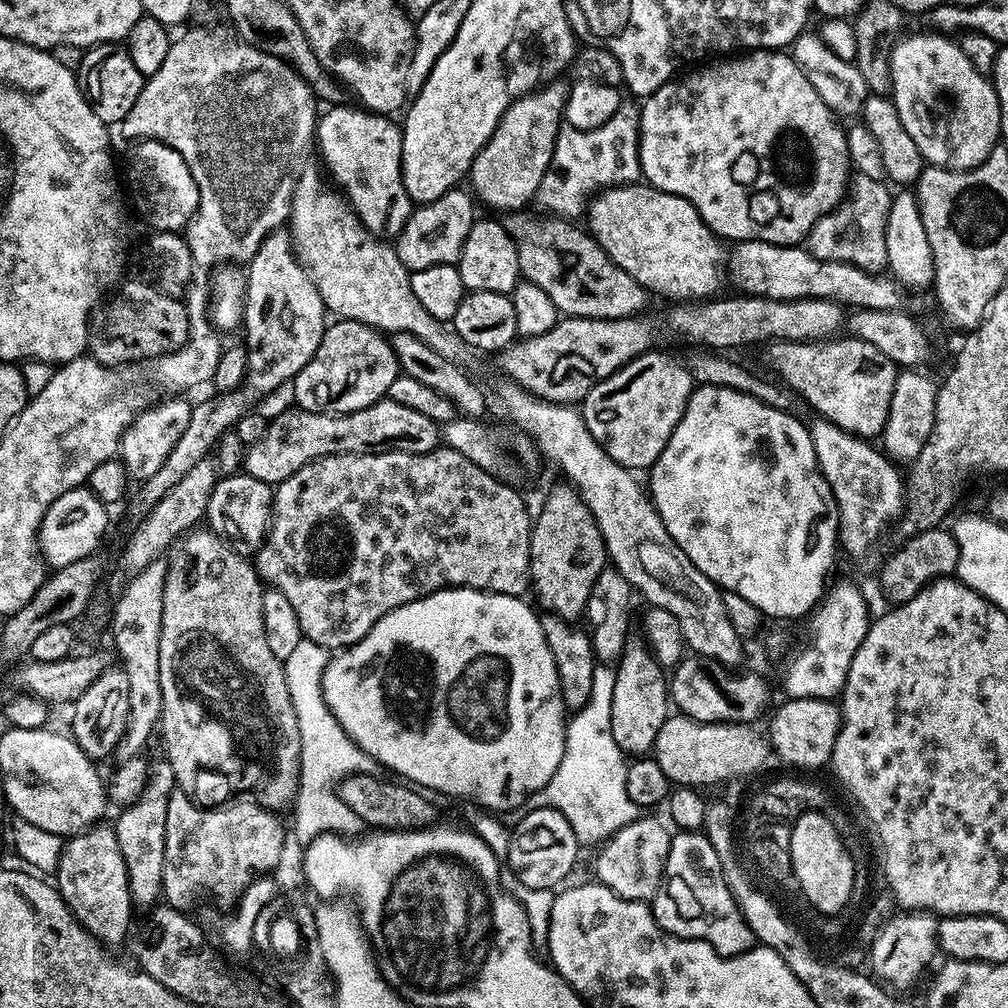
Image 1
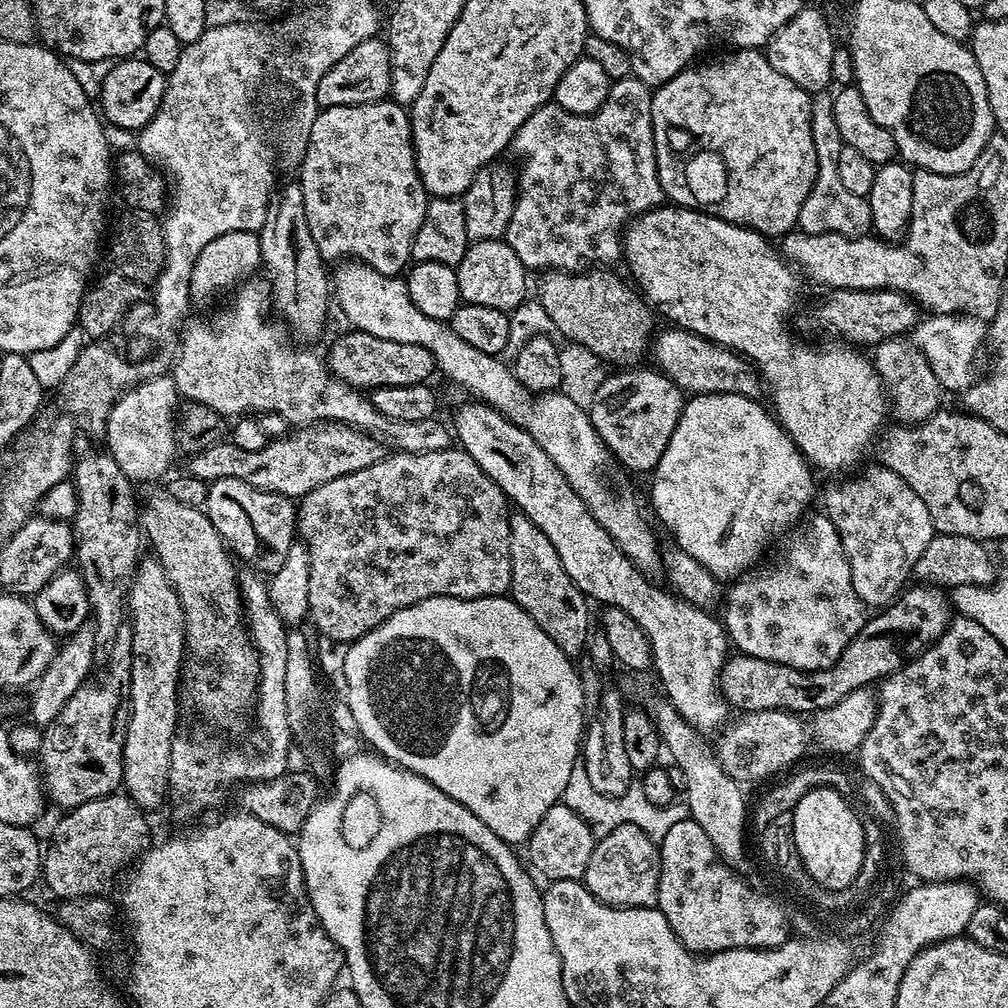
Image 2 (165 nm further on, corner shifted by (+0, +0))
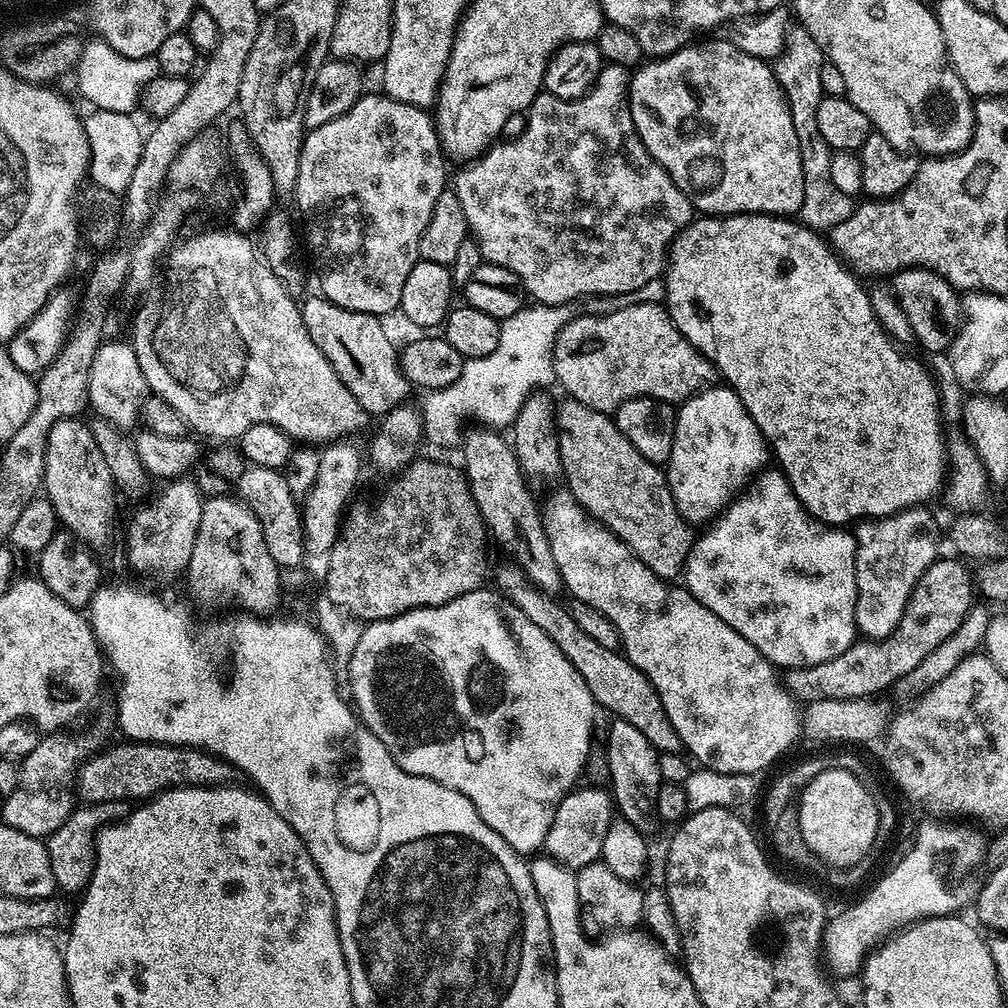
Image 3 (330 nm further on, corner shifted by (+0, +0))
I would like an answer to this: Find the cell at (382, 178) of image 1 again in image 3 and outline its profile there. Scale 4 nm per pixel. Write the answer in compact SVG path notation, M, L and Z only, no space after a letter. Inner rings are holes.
M387 94L368 95L361 95L360 101L350 110L346 110L346 114L326 122L326 126L311 129L305 135L298 162L294 201L296 200L297 206L300 207L300 216L304 219L304 236L308 239L308 248L312 251L316 272L320 275L319 295L346 310L365 312L371 316L384 318L387 317L387 312L395 313L399 309L402 286L406 286L406 278L410 278L410 270L414 270L414 266L421 260L422 230L426 230L426 222L430 222L430 214L434 214L434 202L438 202L438 194L442 194L446 190L446 184L444 184L446 157L443 148L440 147L440 139L436 133L433 117L425 109L416 108L406 102L398 102L393 96Z

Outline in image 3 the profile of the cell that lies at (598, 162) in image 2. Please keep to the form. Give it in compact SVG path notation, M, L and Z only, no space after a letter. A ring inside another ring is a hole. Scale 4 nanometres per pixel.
M605 63L592 89L578 100L563 100L557 96L551 96L549 92L541 91L526 113L528 125L525 126L524 133L509 144L503 144L503 142L493 144L471 166L461 167L464 169L456 176L454 190L458 194L458 202L462 202L462 214L466 214L471 235L475 237L481 248L482 260L518 274L518 278L524 284L525 293L535 303L572 304L583 296L584 300L591 297L626 294L638 290L640 286L647 283L659 281L666 267L672 240L694 219L694 209L688 196L682 194L682 190L678 190L668 171L646 150L642 138L636 132L634 118L630 114L628 105L629 83L629 69L617 64Z

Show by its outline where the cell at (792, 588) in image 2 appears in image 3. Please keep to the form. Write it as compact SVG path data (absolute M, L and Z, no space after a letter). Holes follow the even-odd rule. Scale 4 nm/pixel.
M765 470L755 477L755 480L748 486L747 490L739 498L732 501L714 523L707 529L705 536L695 537L692 549L688 555L688 563L685 564L682 573L683 587L687 588L691 596L706 610L718 614L726 626L738 630L754 650L758 650L777 669L787 670L790 668L805 668L814 666L818 662L830 662L838 658L854 643L858 636L856 627L856 537L851 531L840 526L823 524L821 520L814 517L802 506L802 502L794 494L792 487L788 485L788 479L779 470Z

